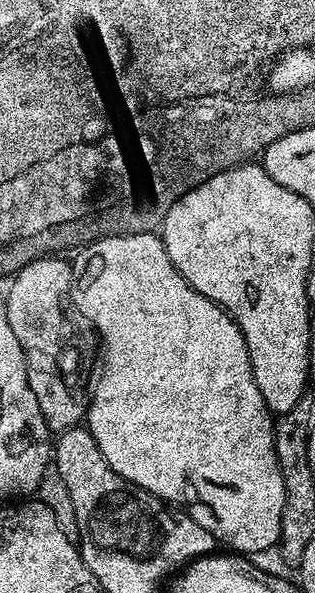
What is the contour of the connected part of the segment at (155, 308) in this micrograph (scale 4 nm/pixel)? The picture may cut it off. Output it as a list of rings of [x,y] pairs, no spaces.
[[[158,233],[99,238],[96,242],[82,247],[76,254],[79,255],[71,262],[71,304],[80,319],[83,317],[85,321],[95,325],[95,330],[103,341],[103,371],[99,374],[99,383],[96,386],[94,383],[85,419],[86,429],[91,431],[93,440],[97,440],[97,448],[101,448],[101,456],[105,456],[109,468],[120,474],[124,482],[140,486],[145,492],[157,496],[172,507],[182,508],[189,517],[197,520],[197,524],[201,524],[201,528],[213,535],[216,543],[223,545],[224,542],[225,545],[232,546],[227,547],[232,551],[240,550],[235,551],[240,555],[259,554],[267,549],[270,551],[278,542],[281,532],[285,484],[275,455],[273,415],[255,383],[249,352],[239,325],[229,317],[226,310],[201,296],[183,279],[173,260],[169,260],[162,237]]]

